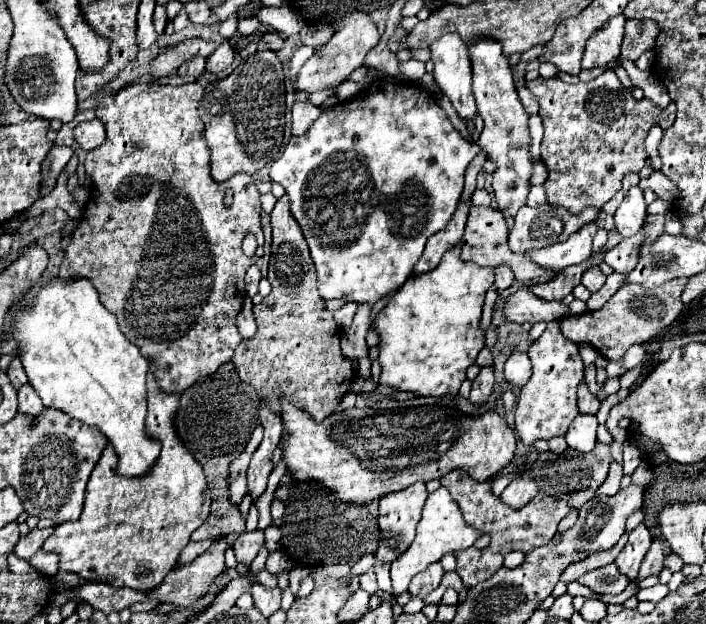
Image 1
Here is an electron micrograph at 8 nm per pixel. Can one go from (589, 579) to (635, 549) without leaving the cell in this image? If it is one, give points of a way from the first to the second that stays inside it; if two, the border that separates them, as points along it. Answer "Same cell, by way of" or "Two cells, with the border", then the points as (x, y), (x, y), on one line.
Two cells, with the border (615, 562), (615, 565), (617, 565), (619, 571), (625, 577), (627, 577), (627, 579), (629, 579), (630, 582)

